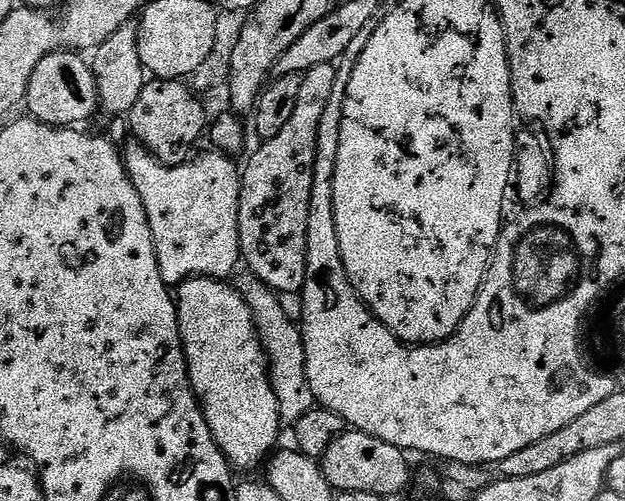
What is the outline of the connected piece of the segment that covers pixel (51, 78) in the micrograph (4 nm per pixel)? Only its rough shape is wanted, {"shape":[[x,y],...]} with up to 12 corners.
{"shape":[[63,49],[28,80],[29,117],[78,128],[99,113],[91,63]]}

